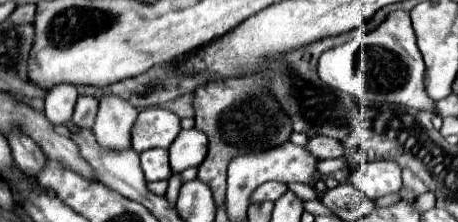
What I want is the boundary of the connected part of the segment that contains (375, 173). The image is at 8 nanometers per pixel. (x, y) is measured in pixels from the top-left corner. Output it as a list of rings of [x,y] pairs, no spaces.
[[[391,161],[379,163],[361,163],[351,173],[351,185],[365,193],[369,199],[377,199],[401,189],[401,171],[399,165]]]

